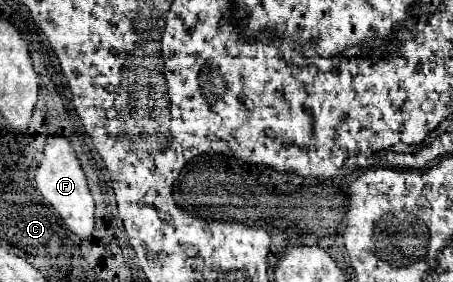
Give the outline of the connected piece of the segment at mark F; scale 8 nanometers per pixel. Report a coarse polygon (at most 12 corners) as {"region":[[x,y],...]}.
{"region":[[50,137],[36,171],[42,197],[86,239],[94,203],[64,137]]}

